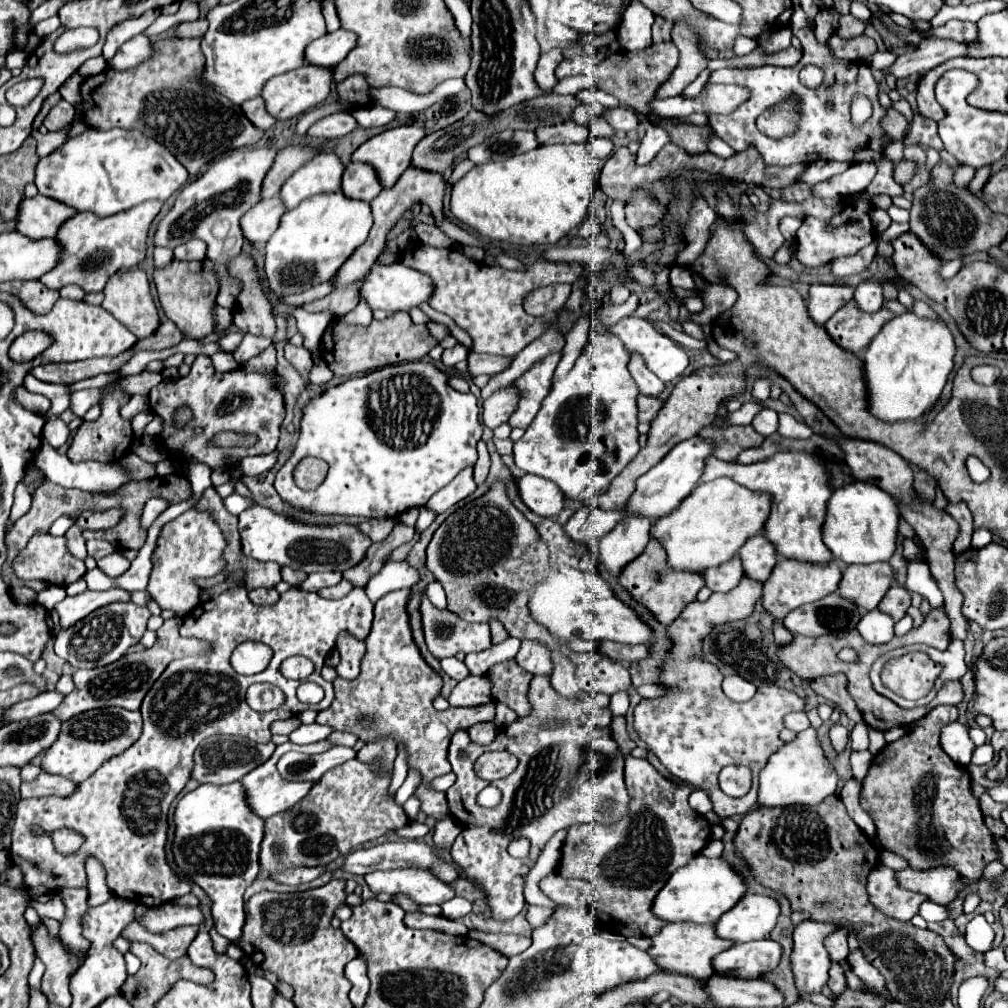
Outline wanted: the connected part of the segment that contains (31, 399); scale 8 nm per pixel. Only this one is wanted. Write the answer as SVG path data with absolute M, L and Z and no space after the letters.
M19 387L17 393L15 393L15 399L29 411L37 413L37 415L43 415L47 409L49 409L49 399L43 397L43 395L37 395L37 393L29 393L25 387Z

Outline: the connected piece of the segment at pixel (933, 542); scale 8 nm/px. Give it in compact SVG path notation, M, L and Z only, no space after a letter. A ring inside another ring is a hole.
M917 497L913 505L899 505L901 507L901 515L903 519L917 531L917 535L921 537L923 545L927 547L927 557L929 557L929 569L931 569L931 575L935 577L937 581L937 587L941 589L943 597L945 597L945 611L947 611L947 617L951 621L951 633L955 639L959 641L965 641L967 637L967 619L963 619L963 613L961 613L961 605L963 605L963 595L961 591L955 587L955 579L953 579L953 541L957 539L959 535L959 525L955 519L951 519L951 515L947 515L945 511L937 511L933 505L929 503L923 503L921 497ZM915 503L917 503L917 509L915 509Z

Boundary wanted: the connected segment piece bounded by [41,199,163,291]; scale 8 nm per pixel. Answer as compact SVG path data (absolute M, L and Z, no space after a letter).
M147 201L141 203L139 207L131 207L131 211L121 211L119 215L109 215L107 219L99 219L97 215L91 215L89 211L79 211L75 217L71 217L69 221L65 221L61 225L61 229L57 231L57 241L63 247L63 257L59 261L59 265L55 269L51 269L49 273L45 273L41 277L41 283L47 285L49 289L61 289L69 283L79 285L83 291L103 291L107 279L117 273L117 271L125 271L135 267L137 263L141 263L145 259L145 251L147 251L147 237L149 237L149 229L153 219L157 217L157 213L161 211L163 201Z

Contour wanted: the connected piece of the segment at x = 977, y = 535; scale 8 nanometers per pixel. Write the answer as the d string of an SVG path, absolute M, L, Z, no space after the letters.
M977 529L977 531L973 531L973 543L971 543L971 547L983 549L987 543L991 543L991 533L989 533L987 529Z

